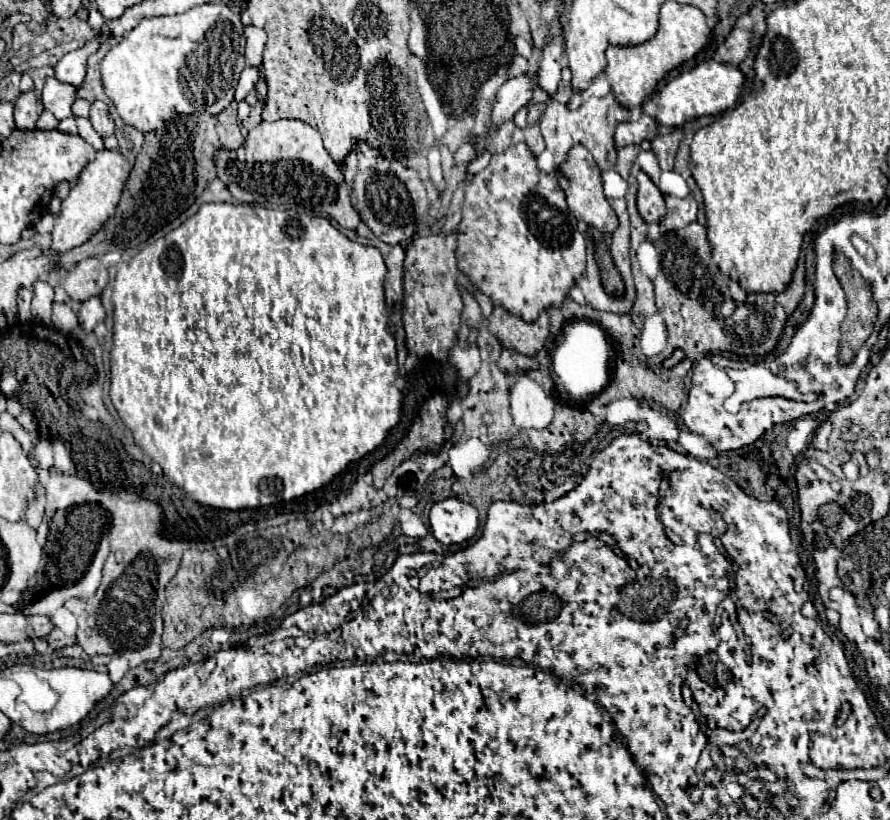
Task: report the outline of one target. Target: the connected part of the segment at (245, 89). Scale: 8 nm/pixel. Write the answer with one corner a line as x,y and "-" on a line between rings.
247,67
243,73
241,73
241,79
239,79
239,85
237,85
237,91
235,91
235,101
243,101
247,97
247,93
255,87
257,83
257,77
259,77
259,69
255,67

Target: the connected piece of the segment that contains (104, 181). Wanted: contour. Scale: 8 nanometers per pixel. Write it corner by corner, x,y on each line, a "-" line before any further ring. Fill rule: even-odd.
99,151
95,159
85,165
79,175
79,183
73,185
69,197
61,201
61,213
51,231
51,249
55,253
65,253
77,245
83,245
103,227
103,223
115,213
119,205
129,171
131,167
121,151

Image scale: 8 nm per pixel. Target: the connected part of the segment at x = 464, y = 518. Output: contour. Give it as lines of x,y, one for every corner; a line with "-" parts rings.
455,497
435,503
429,513
433,537
445,545
463,543
477,533
477,509

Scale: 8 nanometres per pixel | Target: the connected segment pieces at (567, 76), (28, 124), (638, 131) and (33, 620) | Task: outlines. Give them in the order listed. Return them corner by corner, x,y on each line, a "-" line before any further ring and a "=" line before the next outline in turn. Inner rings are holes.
563,69
563,75
561,75
561,81
559,81
559,91
553,99
557,99
559,103
567,103
573,95
573,89
571,89
571,73
569,69
=
33,91
23,93
17,101
15,101
15,125
19,129
33,129
39,115
43,111
41,101
35,97
=
643,113
637,121
625,121
617,125
615,131
615,145
621,149
625,145
641,145
645,139
651,141
659,131
659,123
655,117
=
31,615
29,619
29,625
33,627
33,631
35,631
35,635
37,637
47,637
49,633
51,633
51,629
53,629
53,625
51,625
51,621
47,619
47,617
43,617
43,615

